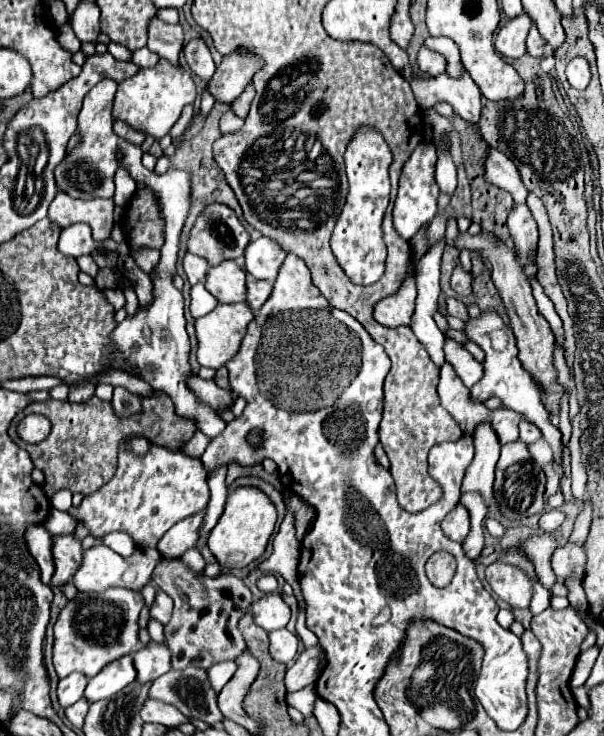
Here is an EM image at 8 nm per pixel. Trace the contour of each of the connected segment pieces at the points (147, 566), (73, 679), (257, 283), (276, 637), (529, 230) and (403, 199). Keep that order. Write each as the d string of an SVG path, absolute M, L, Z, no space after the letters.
M97 544L97 546L83 552L83 564L77 570L77 574L73 576L73 584L81 592L103 592L113 586L141 590L151 580L151 574L155 570L159 558L161 558L161 554L157 550L143 550L143 552L135 552L131 558L123 558L123 556L115 554L111 548Z
M73 672L67 678L59 680L59 686L57 686L59 704L63 708L67 708L67 706L73 706L77 700L81 700L87 682L89 682L89 678L85 674L81 674L81 672Z
M247 276L247 304L251 306L253 312L257 312L267 298L271 296L273 284L267 280L255 280L253 276Z
M279 628L279 630L269 632L269 640L271 640L269 652L271 652L271 656L273 656L277 662L289 664L289 662L295 658L299 640L297 640L297 636L291 634L287 628Z
M515 204L509 210L507 226L509 226L513 246L525 266L525 274L527 278L531 278L537 272L537 266L527 260L527 254L537 248L537 222L533 220L527 204Z
M421 144L411 158L403 164L401 170L401 178L399 178L399 194L395 200L395 212L393 212L393 228L397 230L397 234L403 240L411 240L411 236L431 218L435 218L437 214L437 196L439 196L439 188L435 184L435 162L437 162L437 154L435 148L431 144Z

